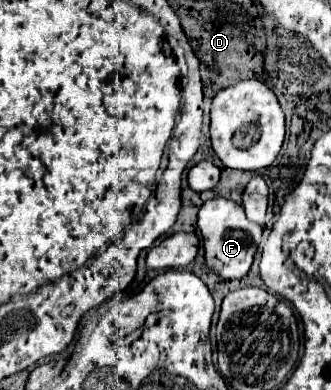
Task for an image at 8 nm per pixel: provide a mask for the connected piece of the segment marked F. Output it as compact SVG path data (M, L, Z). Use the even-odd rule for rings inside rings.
M208 199L198 213L198 229L204 237L206 265L222 279L242 279L254 261L254 255L262 241L262 227L252 223L244 215L244 207L230 199Z

